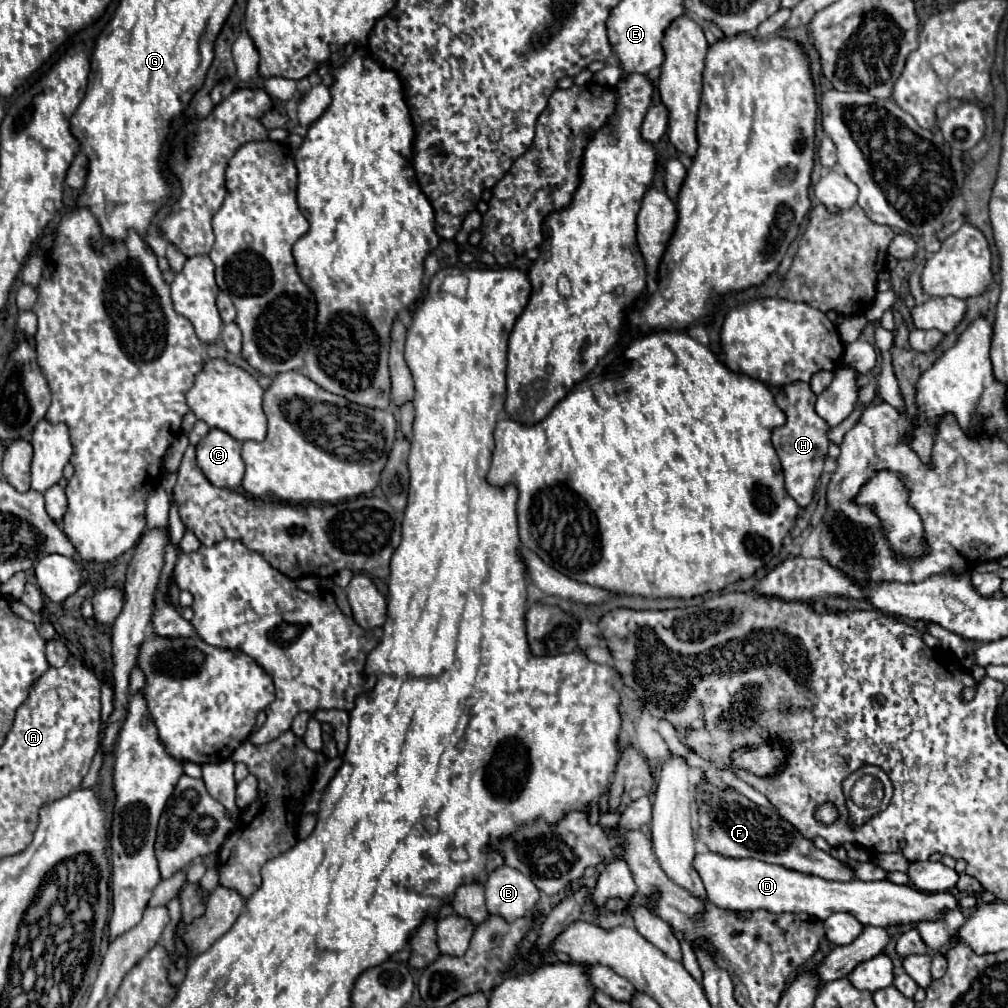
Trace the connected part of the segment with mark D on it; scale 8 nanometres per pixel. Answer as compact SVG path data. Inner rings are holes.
M712 851L698 853L694 857L694 869L700 875L710 903L720 909L732 911L758 911L766 909L770 913L808 913L818 919L828 919L832 913L846 911L854 915L862 925L890 927L890 925L910 925L920 921L944 919L948 911L958 907L952 893L926 893L910 885L896 885L888 879L884 881L860 881L852 879L848 883L826 881L814 875L802 875L798 871L788 871L778 865L768 865L758 859L736 859L724 857Z

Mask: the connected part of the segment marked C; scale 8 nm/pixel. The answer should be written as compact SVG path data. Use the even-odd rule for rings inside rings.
M210 429L210 433L196 445L198 467L212 485L236 489L242 483L244 463L240 445L240 441L222 429Z

